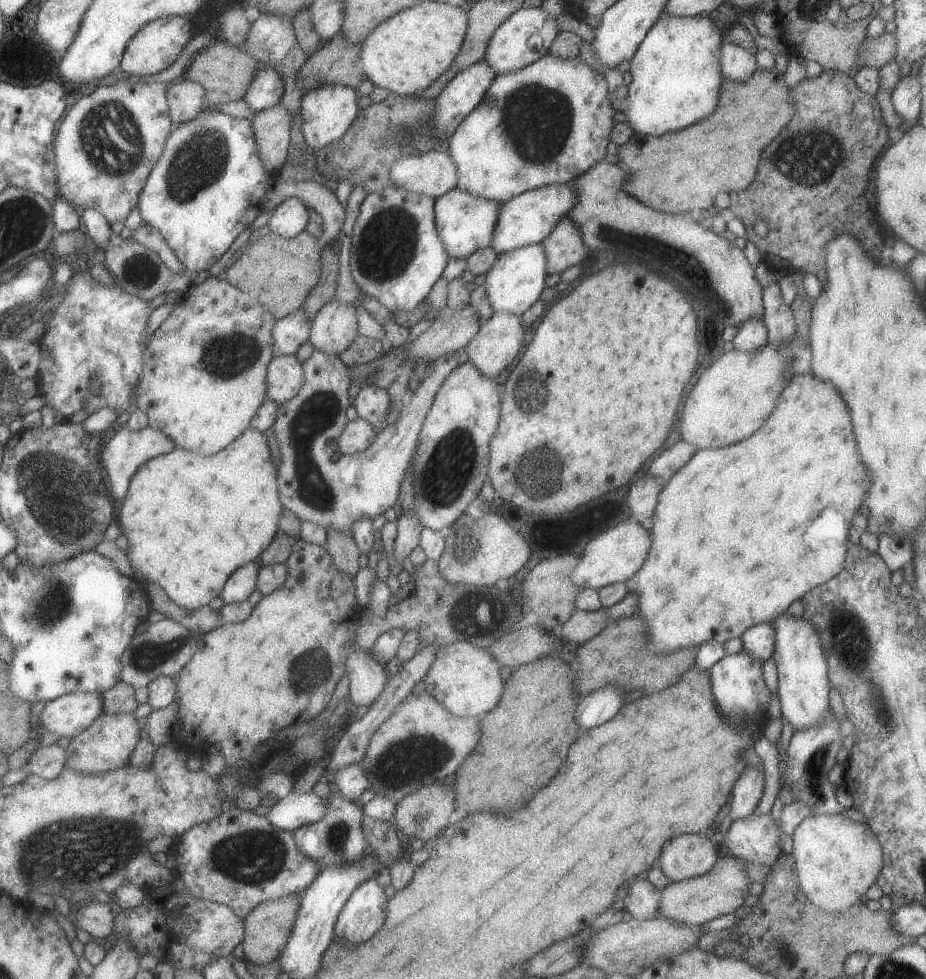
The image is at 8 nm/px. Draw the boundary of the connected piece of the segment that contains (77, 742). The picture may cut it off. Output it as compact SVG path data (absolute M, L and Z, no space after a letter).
M103 713L97 721L78 734L66 748L67 767L73 767L85 774L106 773L131 764L130 758L142 739L142 730L138 718L133 714Z

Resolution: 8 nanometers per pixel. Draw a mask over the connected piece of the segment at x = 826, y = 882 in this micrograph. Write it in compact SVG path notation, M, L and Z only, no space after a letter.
M843 815L806 816L791 834L794 869L801 892L821 910L832 914L845 912L865 894L881 870L882 850L872 830Z

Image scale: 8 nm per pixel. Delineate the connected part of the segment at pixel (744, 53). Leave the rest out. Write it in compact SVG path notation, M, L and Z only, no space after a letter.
M723 42L719 57L722 78L727 77L738 83L747 80L757 70L753 55L738 44Z

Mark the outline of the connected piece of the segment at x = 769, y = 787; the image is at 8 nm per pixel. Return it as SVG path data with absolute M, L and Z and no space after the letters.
M763 734L753 743L753 750L763 764L763 792L757 802L754 814L769 814L773 801L780 790L778 770L778 754L773 742L769 742Z

